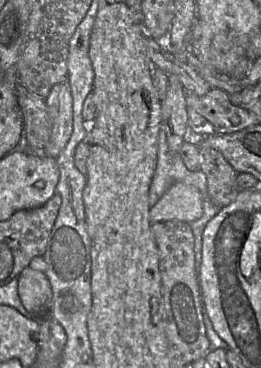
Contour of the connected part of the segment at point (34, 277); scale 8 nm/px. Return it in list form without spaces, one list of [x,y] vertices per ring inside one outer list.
[[[28,266],[17,279],[20,300],[31,316],[39,319],[50,313],[52,290],[46,275]]]

